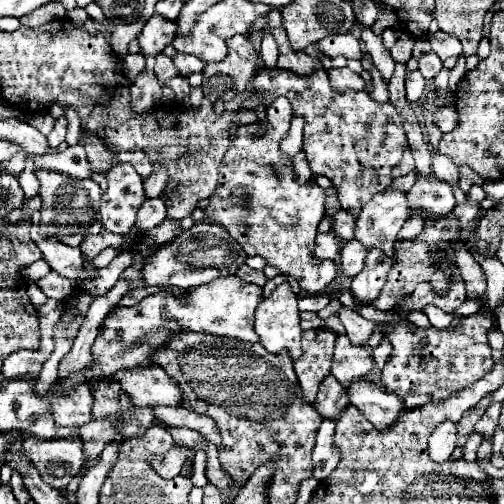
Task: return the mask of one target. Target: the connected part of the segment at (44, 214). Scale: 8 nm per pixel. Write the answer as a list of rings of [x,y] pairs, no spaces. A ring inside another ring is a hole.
[[[48,169],[36,171],[36,177],[40,181],[38,195],[44,201],[44,205],[40,207],[40,225],[44,225],[44,227],[54,225],[54,229],[40,229],[38,233],[42,237],[56,237],[58,241],[62,241],[70,247],[78,247],[80,241],[88,235],[88,227],[94,221],[94,211],[102,197],[98,183],[92,179],[72,179],[64,173],[56,173],[56,171],[48,171]],[[74,237],[78,237],[80,241],[72,241]]]

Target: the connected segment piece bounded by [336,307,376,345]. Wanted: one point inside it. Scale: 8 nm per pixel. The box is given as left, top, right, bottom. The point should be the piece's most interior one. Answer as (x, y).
(358, 329)

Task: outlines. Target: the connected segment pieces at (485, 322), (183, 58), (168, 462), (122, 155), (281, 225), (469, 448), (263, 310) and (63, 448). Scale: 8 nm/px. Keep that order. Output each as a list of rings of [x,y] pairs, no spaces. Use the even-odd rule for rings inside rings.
[[[494,313],[462,317],[456,329],[444,331],[436,327],[410,331],[410,321],[392,323],[384,335],[384,339],[388,339],[394,347],[380,377],[384,389],[400,395],[404,405],[408,405],[408,409],[414,409],[434,399],[436,401],[448,399],[454,391],[470,387],[494,367],[492,349],[486,339],[488,331],[494,327],[496,327]]]
[[[176,53],[174,55],[174,65],[176,65],[176,69],[178,69],[178,73],[182,75],[182,77],[188,77],[188,75],[192,75],[192,73],[202,73],[204,71],[204,61],[200,61],[198,57],[194,57],[194,55],[184,55],[184,53]]]
[[[174,445],[174,449],[170,449],[166,455],[158,457],[158,455],[150,455],[148,463],[152,463],[152,469],[158,471],[160,477],[164,479],[172,479],[180,473],[184,461],[186,461],[186,447],[184,445]]]
[[[120,151],[120,153],[116,153],[116,161],[130,163],[136,169],[136,173],[140,173],[140,177],[144,177],[144,179],[148,179],[148,175],[152,173],[152,163],[150,163],[148,155],[142,151]]]
[[[278,97],[268,107],[264,135],[256,137],[260,123],[236,129],[226,157],[220,163],[218,185],[208,199],[210,203],[206,209],[216,209],[216,217],[208,217],[210,223],[226,227],[226,231],[244,247],[246,255],[262,255],[268,265],[278,267],[284,275],[292,275],[302,293],[316,295],[332,283],[338,265],[334,261],[318,261],[312,257],[318,223],[324,217],[326,193],[316,183],[300,185],[294,179],[292,159],[280,153],[280,141],[290,129],[290,119],[290,103],[286,97]],[[244,193],[248,193],[248,201],[244,201]]]
[[[470,433],[466,445],[462,447],[462,449],[464,449],[462,459],[464,459],[464,461],[476,461],[476,451],[478,451],[480,443],[482,443],[482,437],[480,437],[478,433]]]
[[[282,283],[270,297],[260,301],[254,329],[268,353],[280,353],[286,349],[292,359],[298,359],[302,355],[302,329],[298,323],[298,295],[290,289],[288,283]]]
[[[26,437],[22,451],[32,459],[40,477],[56,487],[64,489],[82,467],[82,441],[80,437],[66,439],[38,439]]]

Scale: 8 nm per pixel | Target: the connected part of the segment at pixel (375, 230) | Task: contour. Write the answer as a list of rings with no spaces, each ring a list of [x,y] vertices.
[[[386,189],[376,193],[372,201],[362,207],[358,223],[354,227],[354,239],[364,247],[378,247],[388,257],[394,255],[396,235],[408,219],[408,205],[404,191]]]

